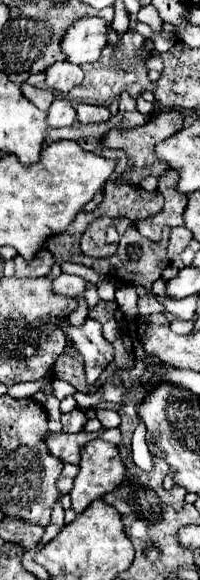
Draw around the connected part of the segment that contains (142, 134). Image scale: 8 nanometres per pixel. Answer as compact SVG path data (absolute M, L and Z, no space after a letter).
M172 110L172 112L160 112L160 114L154 114L154 118L150 120L150 124L144 124L140 128L132 128L132 130L110 130L106 132L106 136L102 138L104 140L104 148L112 148L112 150L124 150L126 156L128 156L128 168L124 172L124 180L130 184L130 186L136 186L142 178L146 176L162 176L168 166L164 162L160 162L156 156L154 156L154 146L166 138L170 138L172 134L176 134L184 124L184 116L178 112L178 110Z

